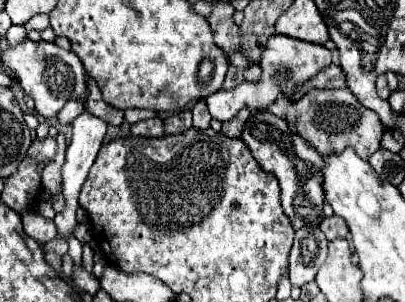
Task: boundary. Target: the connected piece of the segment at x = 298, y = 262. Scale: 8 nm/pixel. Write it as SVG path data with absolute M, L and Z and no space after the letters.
M318 226L300 228L294 236L290 252L290 282L292 286L304 286L314 280L318 268L326 260L328 240L322 236Z

